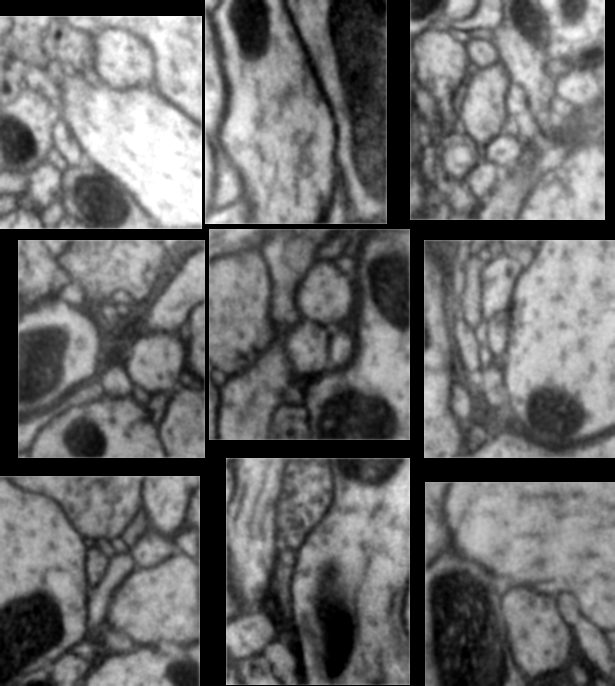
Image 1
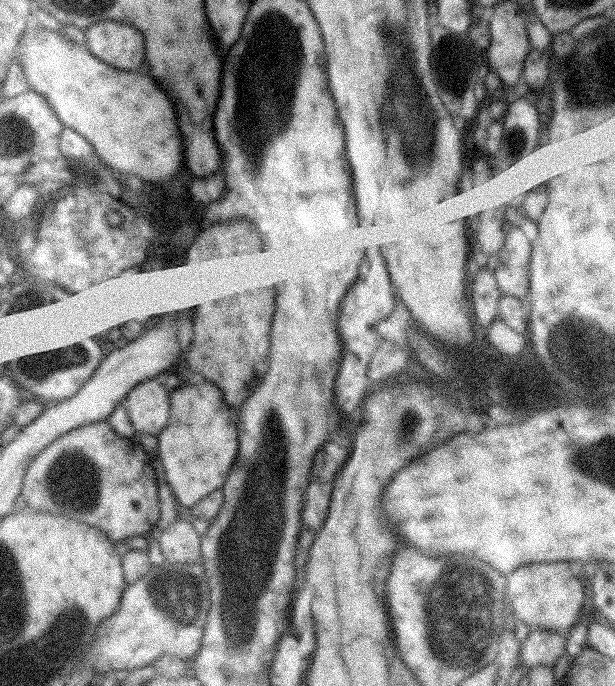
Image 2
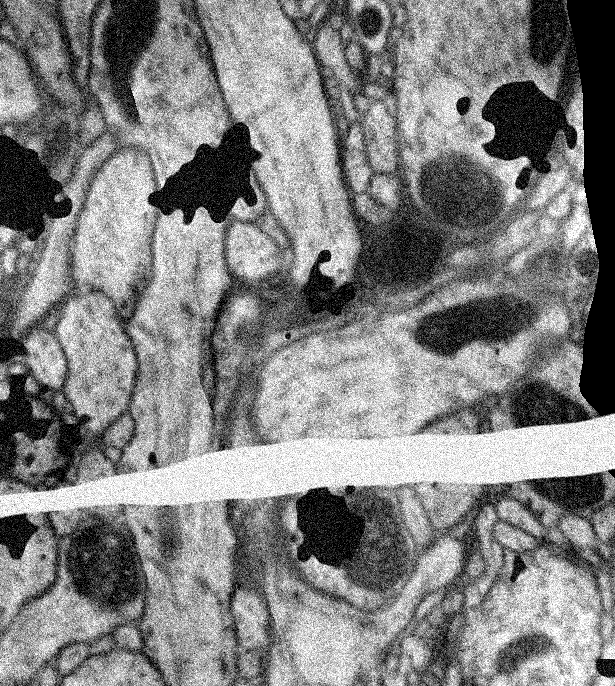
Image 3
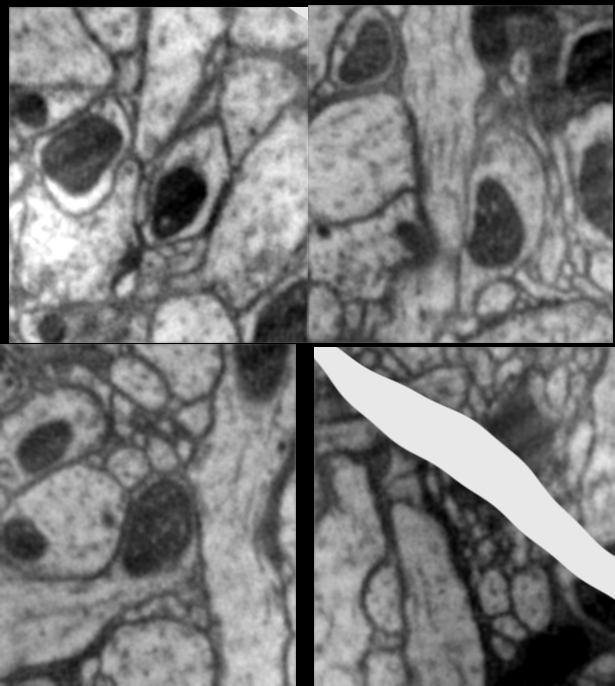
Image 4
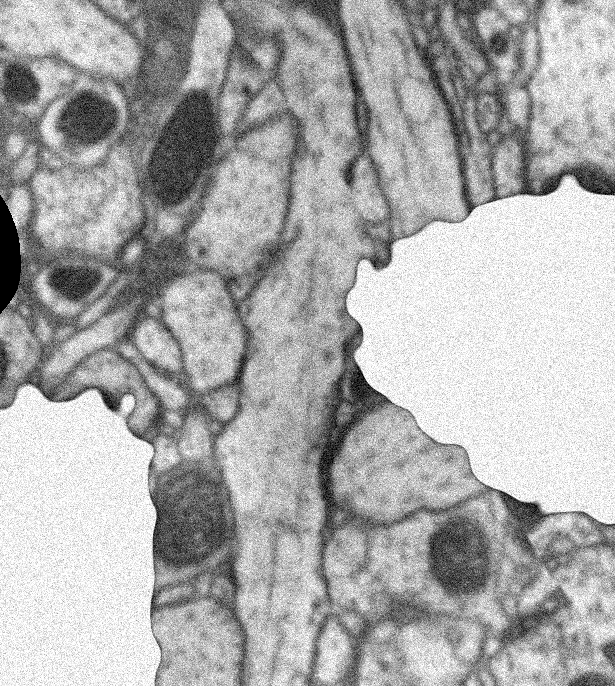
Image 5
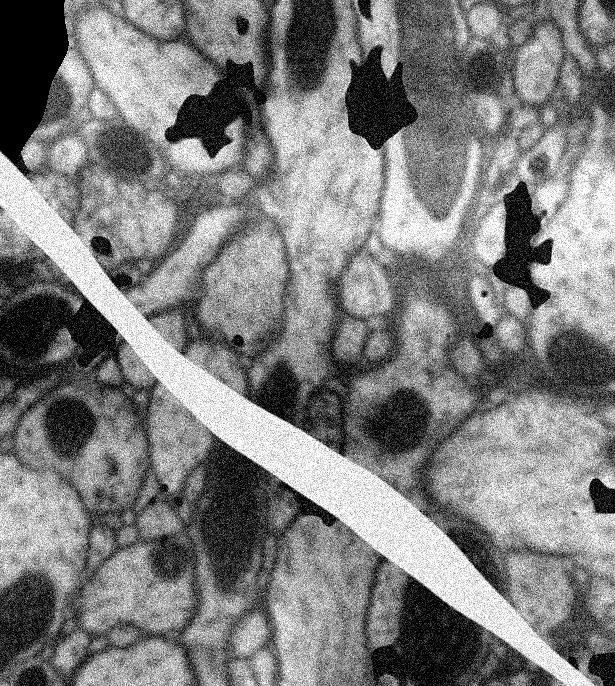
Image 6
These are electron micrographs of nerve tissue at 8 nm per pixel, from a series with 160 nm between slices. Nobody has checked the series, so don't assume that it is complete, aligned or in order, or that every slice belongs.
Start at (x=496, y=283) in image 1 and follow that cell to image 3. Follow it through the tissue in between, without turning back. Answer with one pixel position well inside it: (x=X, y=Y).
(x=378, y=128)

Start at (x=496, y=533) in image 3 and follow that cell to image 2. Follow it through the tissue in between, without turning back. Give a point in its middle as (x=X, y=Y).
(x=603, y=638)

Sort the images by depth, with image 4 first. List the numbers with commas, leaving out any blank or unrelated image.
4, 5, 3, 2, 6, 1

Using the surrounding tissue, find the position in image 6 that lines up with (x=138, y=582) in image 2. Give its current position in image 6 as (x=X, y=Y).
(x=111, y=554)

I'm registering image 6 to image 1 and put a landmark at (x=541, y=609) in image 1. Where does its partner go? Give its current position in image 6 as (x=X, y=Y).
(x=546, y=563)

